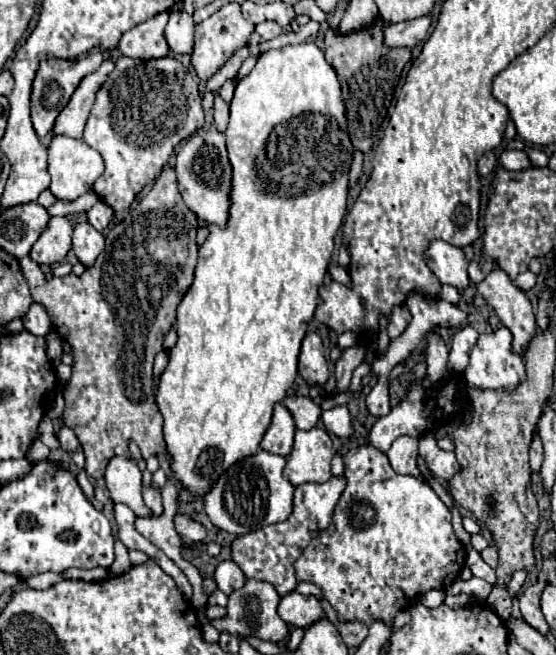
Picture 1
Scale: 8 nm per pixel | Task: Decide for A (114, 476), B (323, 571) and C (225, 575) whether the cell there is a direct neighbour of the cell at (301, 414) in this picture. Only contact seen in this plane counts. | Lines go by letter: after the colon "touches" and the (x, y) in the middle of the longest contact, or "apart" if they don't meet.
A: apart
B: apart
C: apart

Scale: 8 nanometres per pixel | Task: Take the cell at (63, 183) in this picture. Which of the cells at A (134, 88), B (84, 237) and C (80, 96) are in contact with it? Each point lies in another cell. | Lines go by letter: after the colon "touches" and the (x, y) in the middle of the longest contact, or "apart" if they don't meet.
A: touches (100, 156)
B: apart
C: touches (66, 136)

